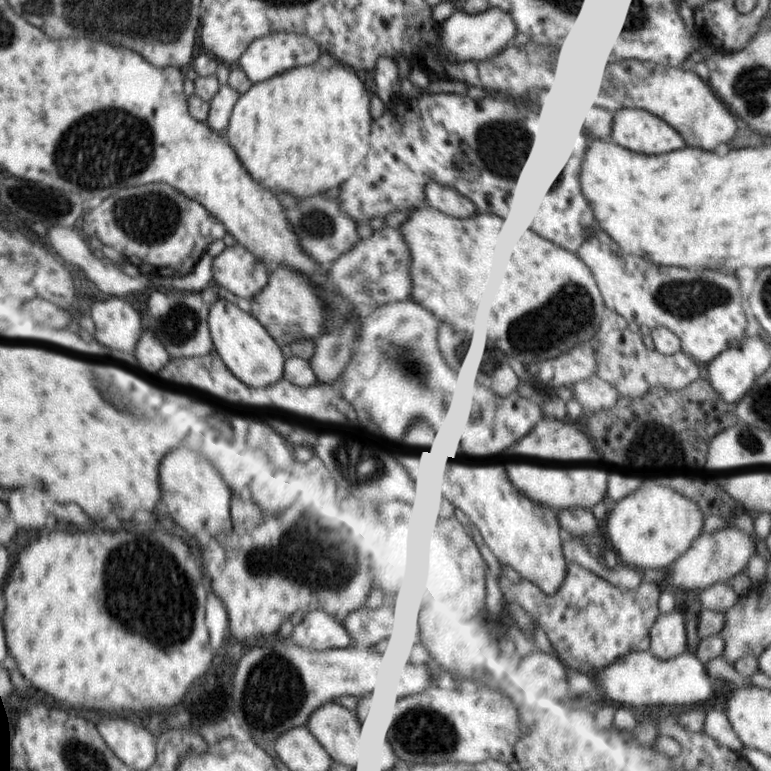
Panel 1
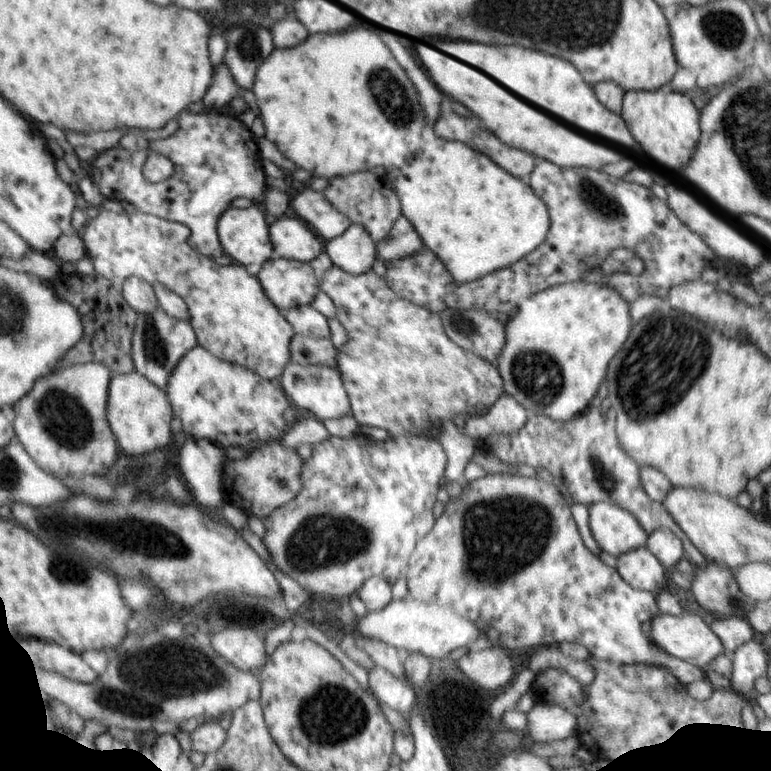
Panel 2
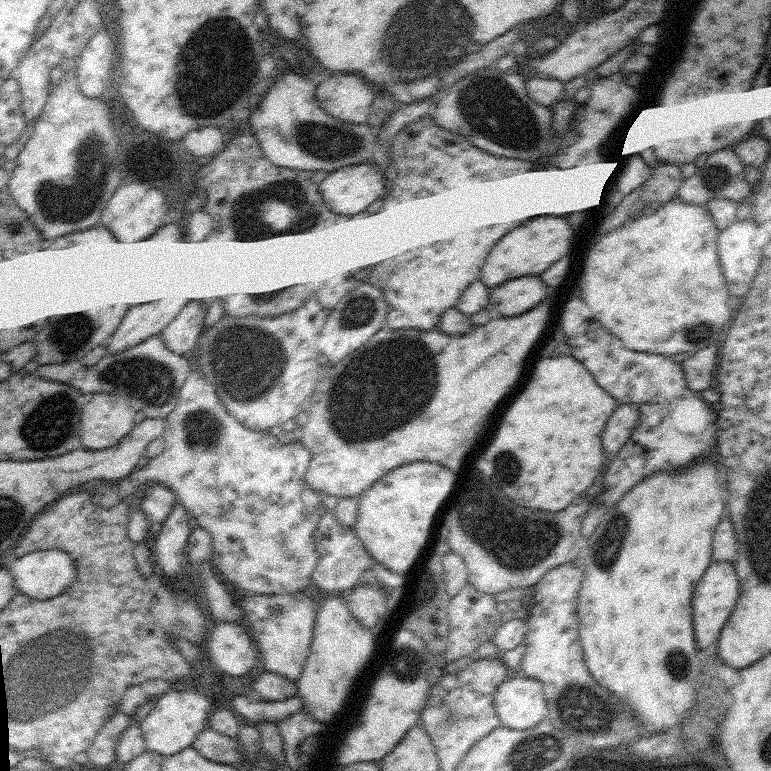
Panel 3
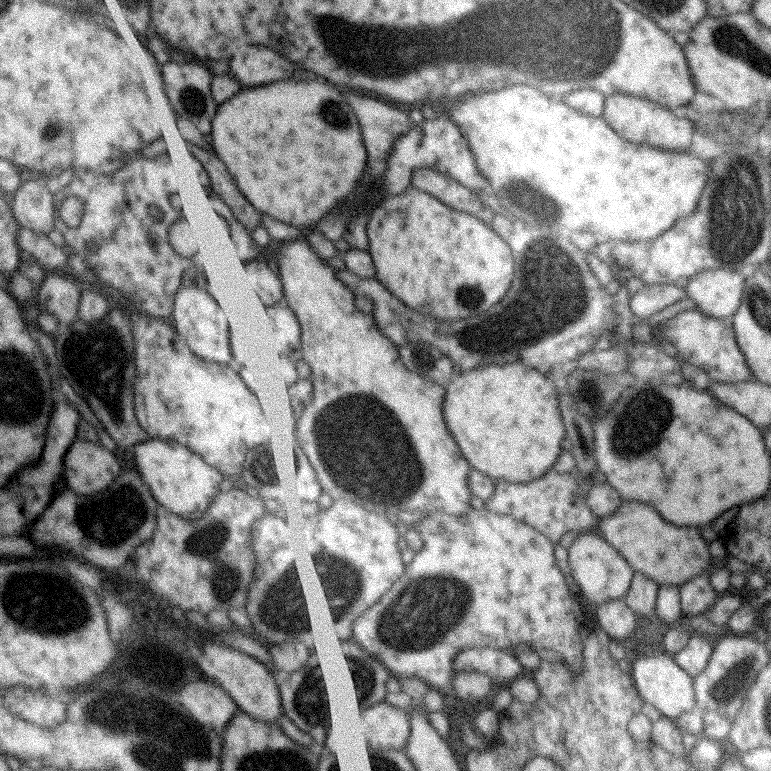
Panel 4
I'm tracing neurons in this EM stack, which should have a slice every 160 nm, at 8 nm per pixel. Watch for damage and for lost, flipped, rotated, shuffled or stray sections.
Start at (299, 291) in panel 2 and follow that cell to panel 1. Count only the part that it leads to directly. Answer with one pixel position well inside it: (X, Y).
(289, 311)

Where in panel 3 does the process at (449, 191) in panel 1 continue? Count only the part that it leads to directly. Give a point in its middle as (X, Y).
(623, 420)

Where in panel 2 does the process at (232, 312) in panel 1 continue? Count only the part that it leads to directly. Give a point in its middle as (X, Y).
(245, 236)

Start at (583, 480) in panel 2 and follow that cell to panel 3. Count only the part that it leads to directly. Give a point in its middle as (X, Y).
(341, 557)

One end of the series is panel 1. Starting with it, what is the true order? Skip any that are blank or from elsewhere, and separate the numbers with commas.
1, 3, 4, 2

